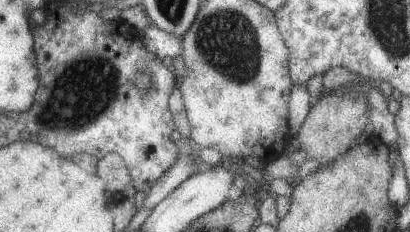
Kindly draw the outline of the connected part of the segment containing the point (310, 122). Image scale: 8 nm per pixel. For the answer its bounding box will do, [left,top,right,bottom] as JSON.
[297,93,369,164]

